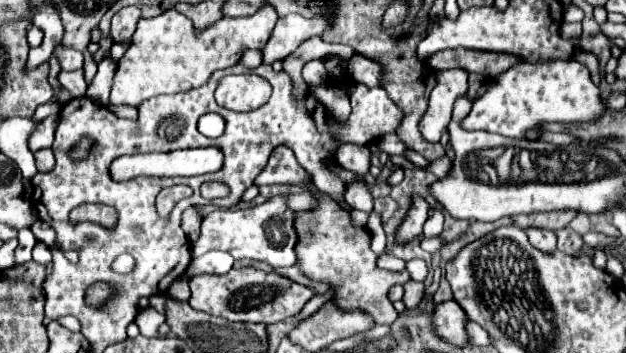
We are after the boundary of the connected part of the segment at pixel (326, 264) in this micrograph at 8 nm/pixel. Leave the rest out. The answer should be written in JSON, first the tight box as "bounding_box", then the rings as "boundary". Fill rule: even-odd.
{"bounding_box":[296,196,410,324],"boundary":[[[316,196],[320,206],[312,212],[296,212],[296,232],[298,232],[298,266],[312,280],[322,280],[326,284],[340,286],[334,302],[344,310],[364,310],[374,316],[376,324],[392,324],[398,318],[396,308],[388,300],[388,290],[394,284],[404,284],[410,280],[408,272],[378,270],[378,256],[370,250],[370,232],[366,228],[354,228],[350,224],[350,214],[344,212],[330,196]]]}

